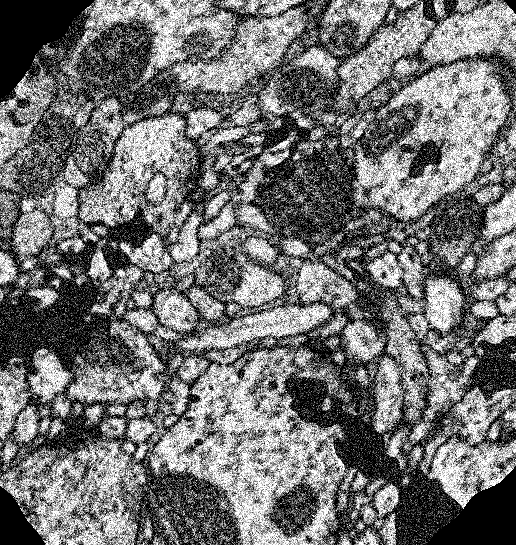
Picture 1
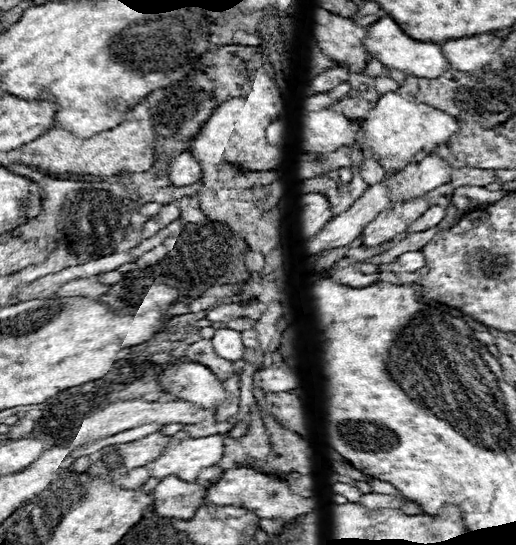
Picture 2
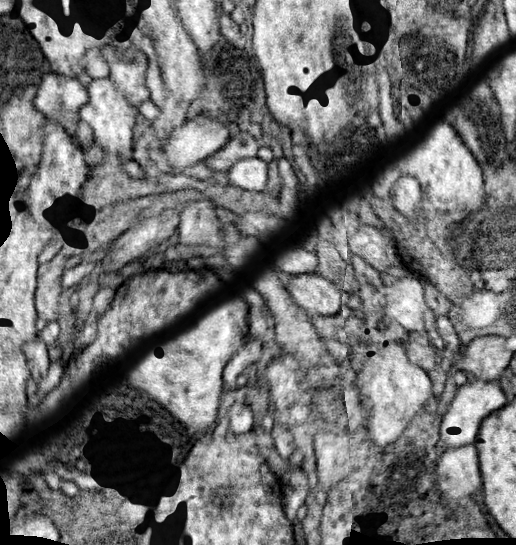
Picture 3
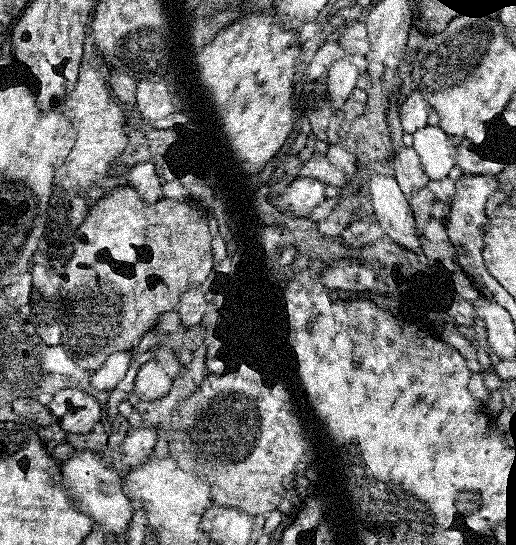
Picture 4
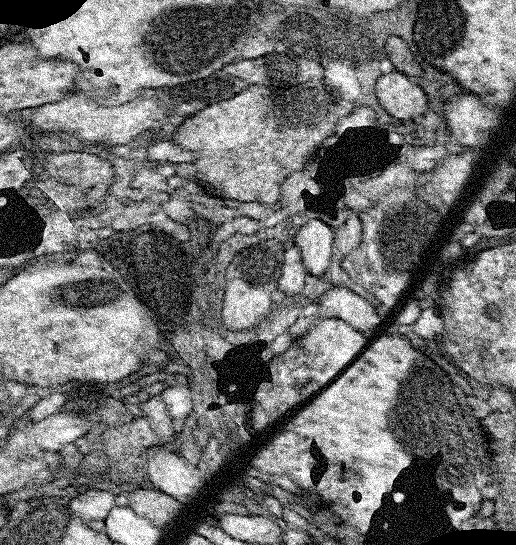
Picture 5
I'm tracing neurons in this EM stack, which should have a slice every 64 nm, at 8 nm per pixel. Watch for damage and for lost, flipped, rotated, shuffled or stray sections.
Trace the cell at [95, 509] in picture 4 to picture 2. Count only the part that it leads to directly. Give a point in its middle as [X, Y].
[385, 40]

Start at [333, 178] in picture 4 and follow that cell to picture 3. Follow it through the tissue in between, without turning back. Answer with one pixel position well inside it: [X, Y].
[244, 146]

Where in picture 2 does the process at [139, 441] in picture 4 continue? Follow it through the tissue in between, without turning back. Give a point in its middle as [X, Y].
[355, 108]

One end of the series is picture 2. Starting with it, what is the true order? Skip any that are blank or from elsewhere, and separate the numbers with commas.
2, 3, 1, 5, 4

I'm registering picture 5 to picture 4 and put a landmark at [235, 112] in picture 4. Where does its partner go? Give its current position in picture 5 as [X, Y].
[77, 332]

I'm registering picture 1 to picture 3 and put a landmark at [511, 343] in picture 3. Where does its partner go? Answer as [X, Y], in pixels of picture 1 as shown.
[30, 209]

